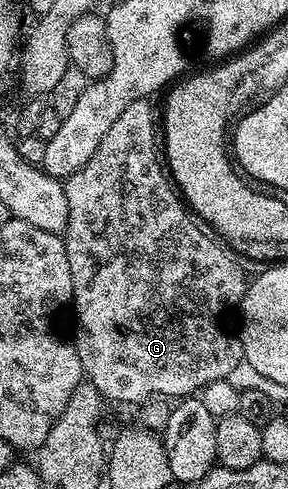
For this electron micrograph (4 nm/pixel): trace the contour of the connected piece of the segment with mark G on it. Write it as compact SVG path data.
M150 99L138 100L137 102L129 102L129 106L122 114L117 117L117 122L113 122L113 126L109 126L109 130L105 130L105 138L101 138L101 144L97 146L97 150L93 150L93 156L89 158L89 162L85 162L85 166L81 166L81 170L77 170L72 176L66 177L63 189L65 190L65 202L69 202L69 222L67 223L66 232L62 233L63 245L65 246L65 254L69 258L69 274L73 278L73 309L75 308L75 337L73 343L77 350L77 358L81 358L81 366L83 367L83 375L88 383L94 385L96 390L103 396L104 401L111 402L116 400L119 404L139 404L150 401L152 398L167 398L163 396L175 396L174 398L187 398L192 394L198 393L209 382L217 382L218 380L227 379L227 375L237 367L237 362L241 362L243 358L243 341L238 335L231 333L231 311L238 309L243 302L243 295L247 293L247 285L249 276L243 271L238 259L230 251L226 252L220 241L192 213L189 211L184 199L179 195L168 169L165 167L164 161L161 159L161 144L157 139L157 112L151 109L152 101Z

